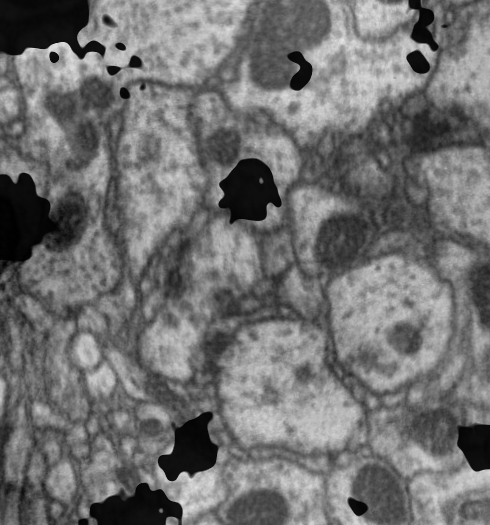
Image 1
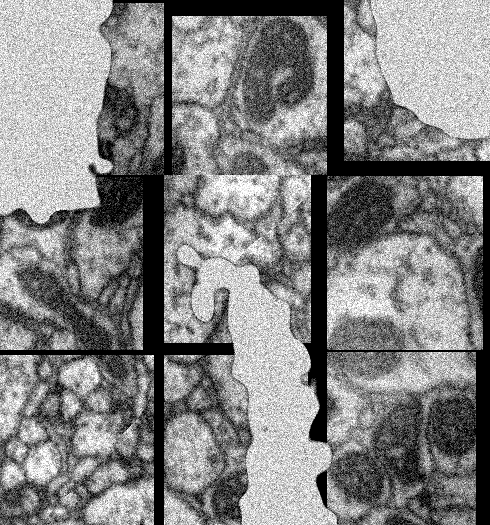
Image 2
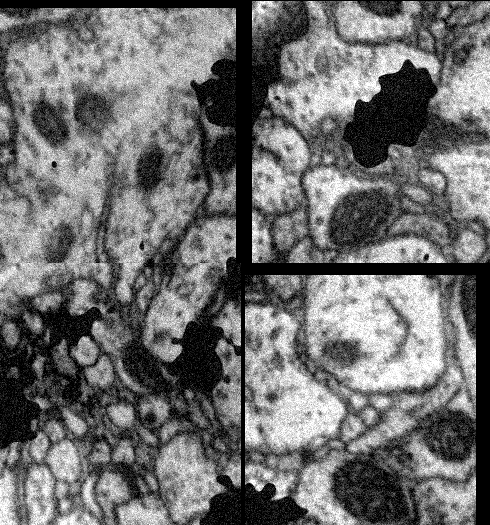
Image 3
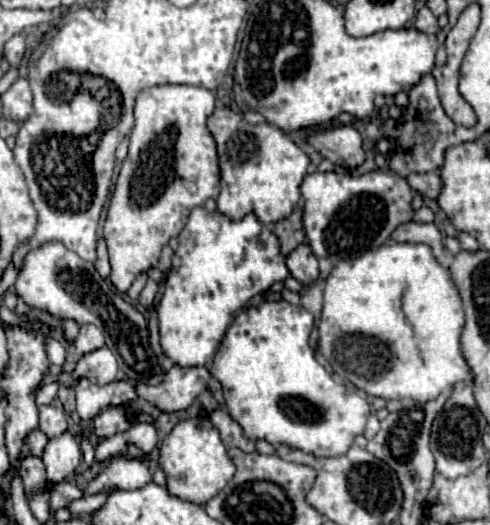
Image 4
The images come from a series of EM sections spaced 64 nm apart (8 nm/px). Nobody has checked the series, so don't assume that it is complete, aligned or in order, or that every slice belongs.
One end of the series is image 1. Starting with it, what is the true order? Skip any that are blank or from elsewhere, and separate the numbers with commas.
1, 3, 4, 2

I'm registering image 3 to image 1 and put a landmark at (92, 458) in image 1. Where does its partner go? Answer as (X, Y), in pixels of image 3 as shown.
(94, 447)

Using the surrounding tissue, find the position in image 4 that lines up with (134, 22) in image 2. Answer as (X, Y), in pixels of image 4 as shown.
(122, 11)

